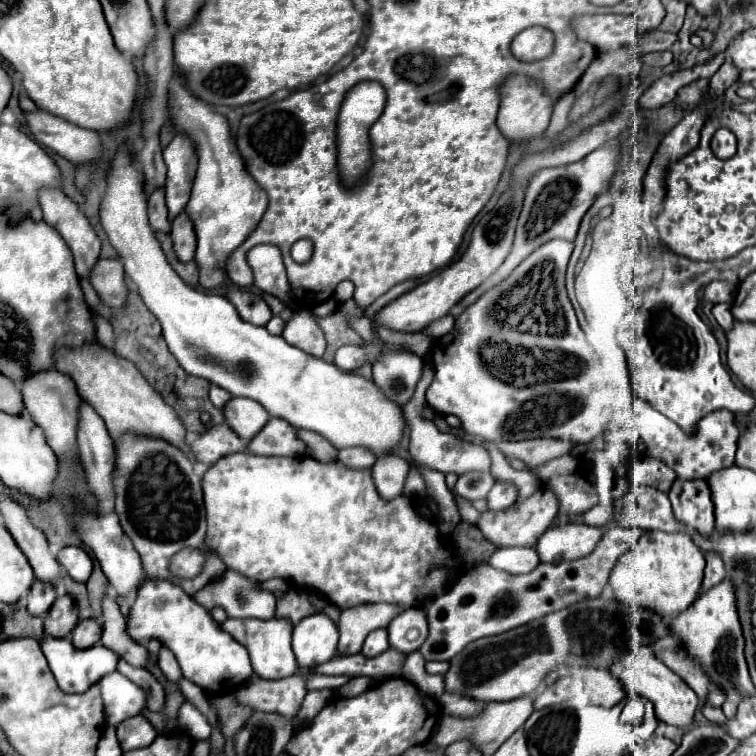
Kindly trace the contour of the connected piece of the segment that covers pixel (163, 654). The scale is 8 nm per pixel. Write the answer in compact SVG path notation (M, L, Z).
M164 646L160 650L160 654L158 654L158 666L160 666L160 670L164 672L164 676L170 682L178 682L182 678L182 672L180 672L180 666L178 666L174 654L168 648L164 648Z

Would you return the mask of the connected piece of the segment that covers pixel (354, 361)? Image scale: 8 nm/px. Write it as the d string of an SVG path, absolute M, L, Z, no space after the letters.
M364 344L364 346L342 346L334 354L334 364L340 370L356 370L364 362L372 362L382 348L378 344Z

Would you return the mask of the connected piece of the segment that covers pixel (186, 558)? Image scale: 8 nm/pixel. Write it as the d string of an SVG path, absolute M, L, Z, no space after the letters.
M180 550L180 554L172 558L172 574L180 578L194 578L200 574L200 566L204 566L204 554L198 550Z

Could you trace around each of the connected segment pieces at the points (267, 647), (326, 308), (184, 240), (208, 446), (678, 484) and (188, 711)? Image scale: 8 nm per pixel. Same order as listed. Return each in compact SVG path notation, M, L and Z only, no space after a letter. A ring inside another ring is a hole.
M228 618L224 624L220 624L222 630L226 630L228 634L232 634L236 638L236 642L240 642L252 660L252 668L254 672L264 678L264 680L280 680L280 678L288 678L294 676L298 672L298 664L294 660L294 652L290 648L290 636L292 636L292 624L288 620L232 620Z
M328 298L326 302L322 302L322 304L318 304L318 306L314 308L314 314L316 314L318 318L324 318L324 316L330 316L336 308L338 308L338 302L336 302L334 298Z
M182 212L174 222L172 222L172 230L170 230L172 242L174 242L174 252L178 256L180 262L192 262L194 260L194 250L196 250L196 234L194 234L194 226L188 218L186 212Z
M228 424L212 426L210 430L202 432L190 442L190 452L194 460L212 466L216 460L220 460L226 454L244 452L244 442L236 438L236 432L230 430Z
M676 478L668 492L674 518L702 536L714 532L714 502L708 480Z
M186 698L178 710L178 722L180 722L180 728L188 732L188 736L194 740L206 740L212 734L212 726L208 724L206 716Z

